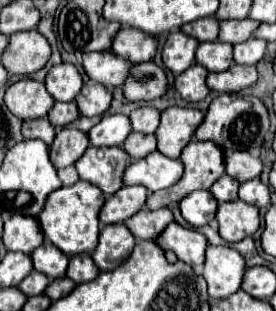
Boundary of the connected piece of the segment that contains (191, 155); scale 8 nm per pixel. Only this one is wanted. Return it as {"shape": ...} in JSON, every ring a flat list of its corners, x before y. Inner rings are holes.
{"shape":[[196,138,186,144,180,154,184,164,184,176,170,188,150,192,146,206,158,210,170,202,180,202,194,190,208,190,224,174,224,154,214,142,200,142]]}

